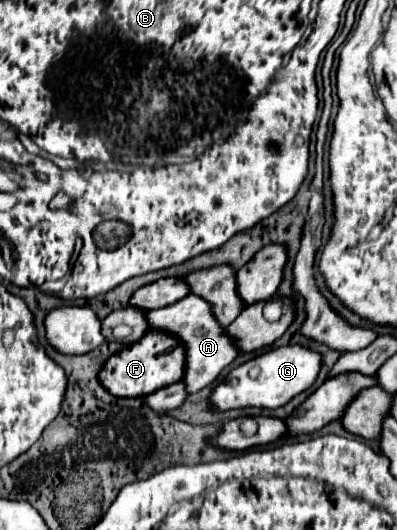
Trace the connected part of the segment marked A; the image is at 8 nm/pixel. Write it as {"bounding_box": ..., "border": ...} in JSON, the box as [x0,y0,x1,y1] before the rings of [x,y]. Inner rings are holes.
{"bounding_box":[147,293,241,393],"border":[[[191,293],[173,305],[149,311],[147,319],[153,329],[169,331],[185,343],[187,365],[185,365],[183,381],[185,381],[189,393],[195,393],[195,391],[207,387],[209,383],[213,383],[221,375],[221,371],[241,355],[237,341],[231,335],[227,335],[225,327],[221,327],[217,323],[217,317],[213,315],[213,307],[209,307],[209,303],[205,303],[205,299],[201,299],[199,295]]]}

